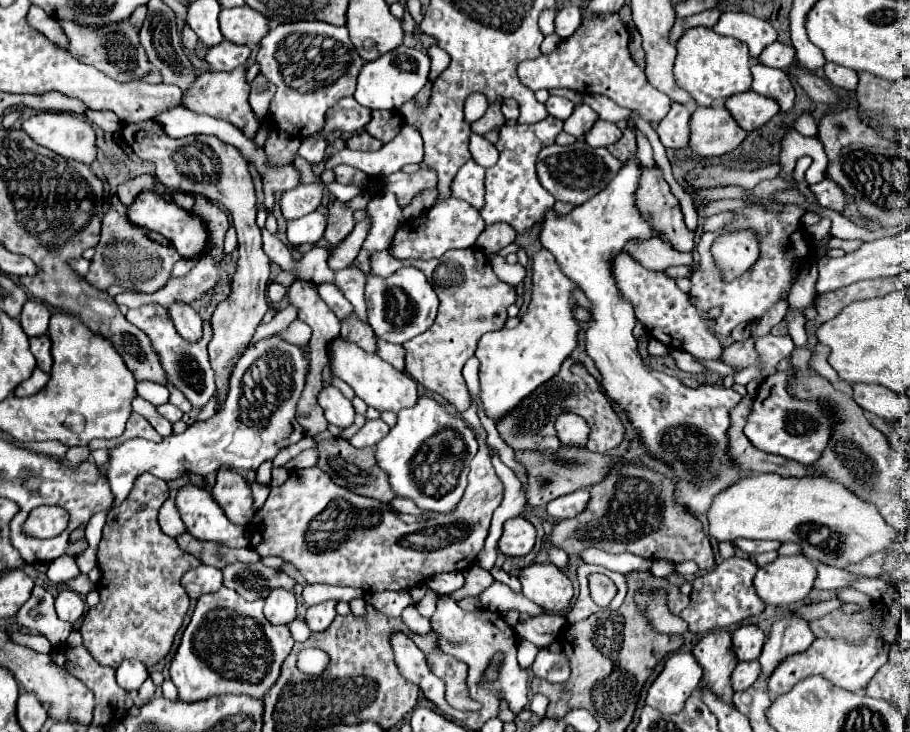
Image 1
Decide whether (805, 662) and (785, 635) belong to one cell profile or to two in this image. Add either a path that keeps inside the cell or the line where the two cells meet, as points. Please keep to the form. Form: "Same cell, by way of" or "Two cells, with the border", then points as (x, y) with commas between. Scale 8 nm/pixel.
Two cells, with the border (767, 681), (773, 670), (776, 670), (776, 667), (786, 657), (804, 652), (816, 638)

